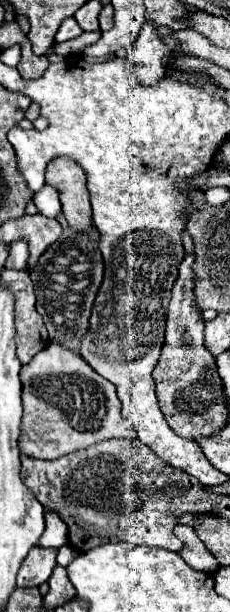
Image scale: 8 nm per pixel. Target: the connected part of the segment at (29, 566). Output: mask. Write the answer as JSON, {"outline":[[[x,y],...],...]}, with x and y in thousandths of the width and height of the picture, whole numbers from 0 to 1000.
{"outline":[[[152,892],[135,905],[117,905],[117,912],[100,915],[100,925],[74,938],[74,958],[135,961],[135,958],[170,958],[204,951],[248,922],[239,912],[248,912],[248,899]]]}

